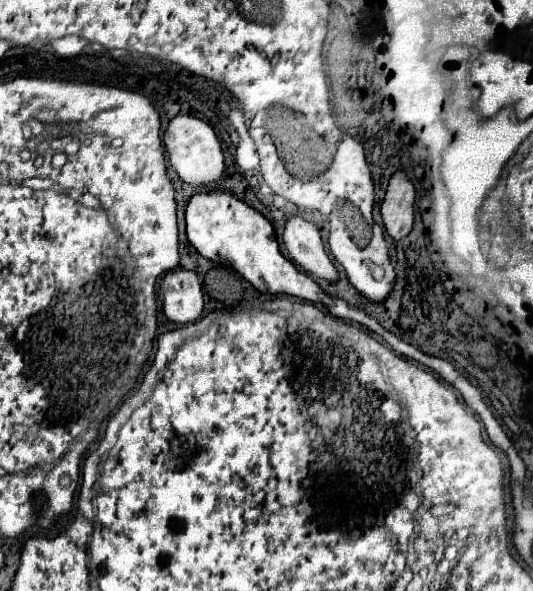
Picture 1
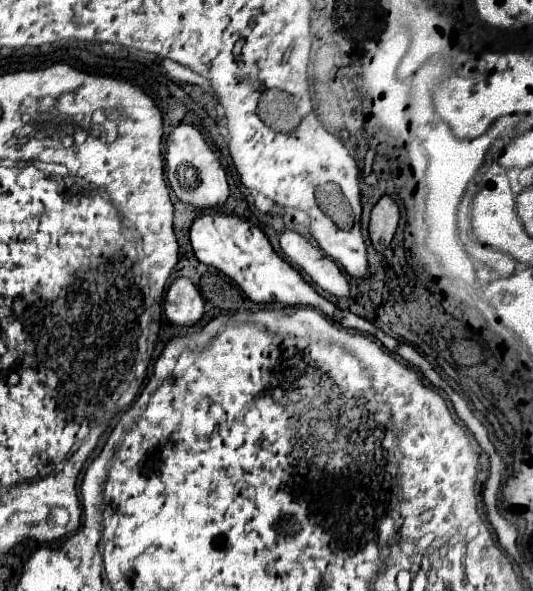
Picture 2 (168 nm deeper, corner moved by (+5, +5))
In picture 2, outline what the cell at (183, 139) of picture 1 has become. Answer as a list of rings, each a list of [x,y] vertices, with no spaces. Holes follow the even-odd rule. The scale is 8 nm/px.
[[[182,123],[170,133],[168,143],[166,143],[166,175],[168,175],[170,189],[176,193],[176,197],[194,209],[220,207],[226,203],[230,195],[226,173],[218,157],[208,147],[202,133],[192,125]]]

